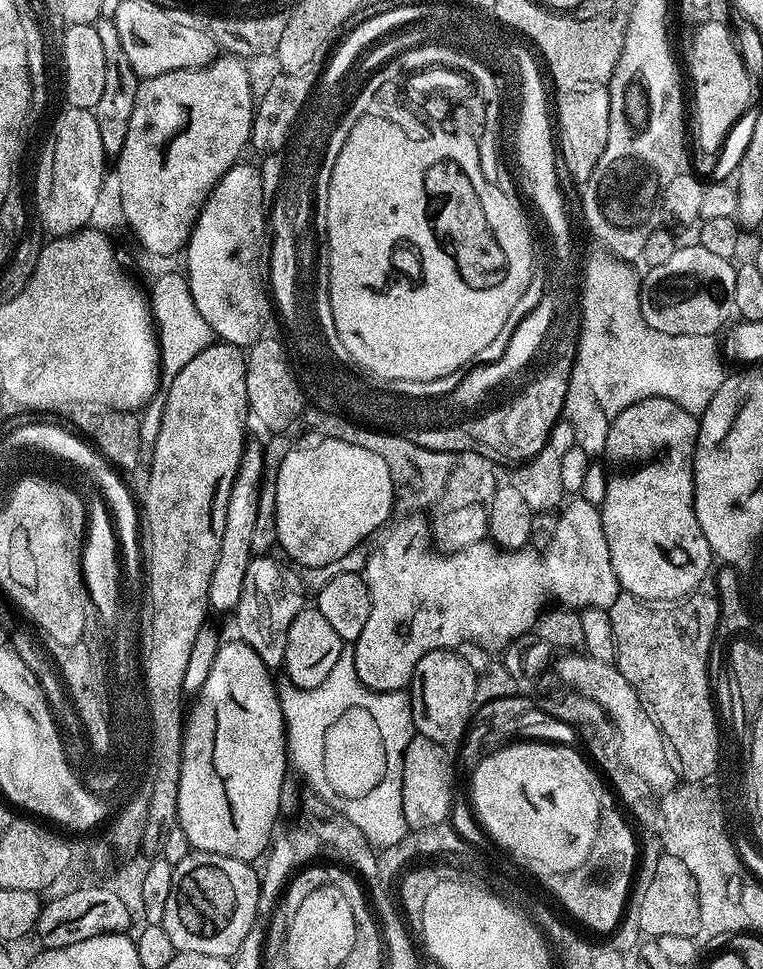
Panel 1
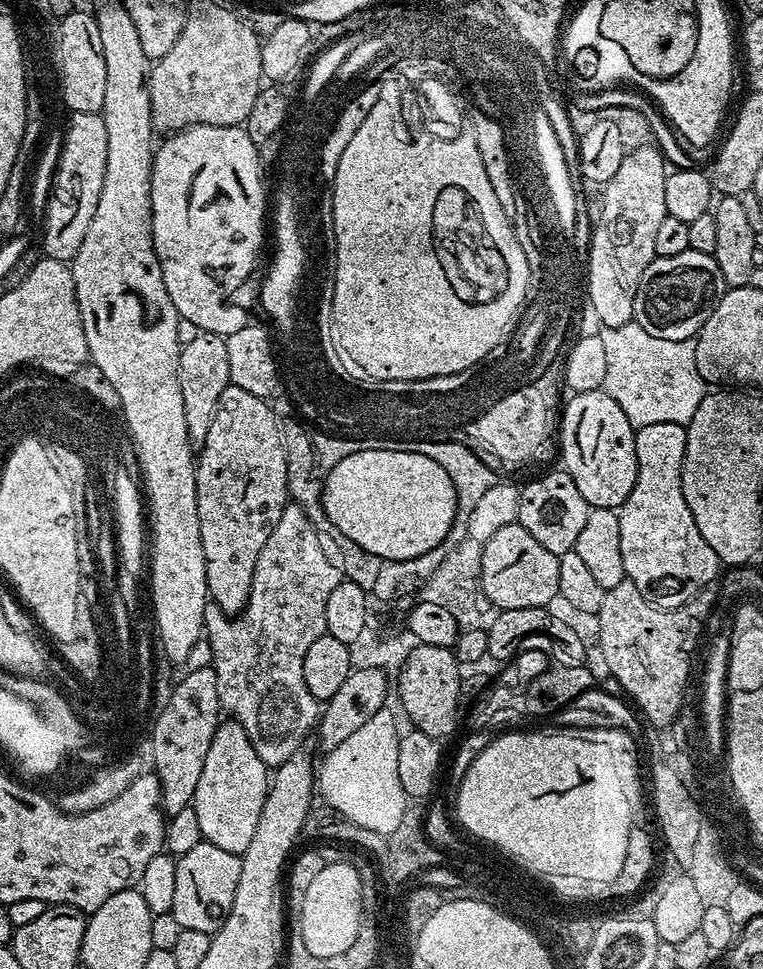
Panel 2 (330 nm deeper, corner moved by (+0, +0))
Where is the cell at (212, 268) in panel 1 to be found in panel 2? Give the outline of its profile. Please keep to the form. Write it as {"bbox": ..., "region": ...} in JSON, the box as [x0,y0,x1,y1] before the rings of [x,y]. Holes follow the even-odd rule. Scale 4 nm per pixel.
{"bbox":[152,124,264,337],"region":[[[196,124],[167,137],[164,145],[155,149],[152,158],[152,241],[158,262],[162,266],[162,282],[166,282],[166,294],[178,310],[182,319],[190,319],[202,332],[213,332],[222,337],[238,334],[238,330],[250,323],[248,312],[240,304],[228,300],[244,284],[244,279],[256,268],[260,247],[264,244],[264,176],[260,173],[260,152],[258,145],[248,137],[243,127],[223,128]]]}

